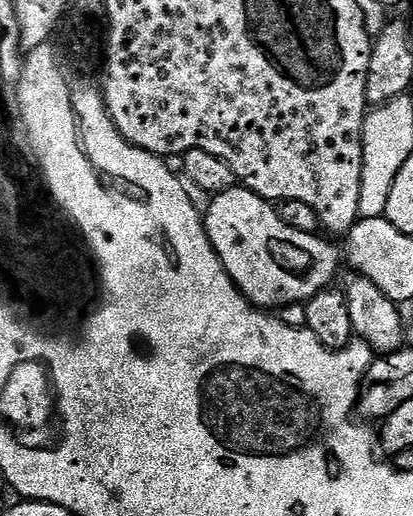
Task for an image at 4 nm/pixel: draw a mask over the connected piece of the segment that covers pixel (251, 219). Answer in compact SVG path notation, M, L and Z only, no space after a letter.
M234 186L225 192L216 193L203 219L207 238L215 254L219 254L227 274L239 291L259 309L280 310L288 304L305 304L336 281L333 279L341 268L341 256L336 246L321 240L320 235L312 236L291 230L291 226L279 218L276 207L249 188Z

